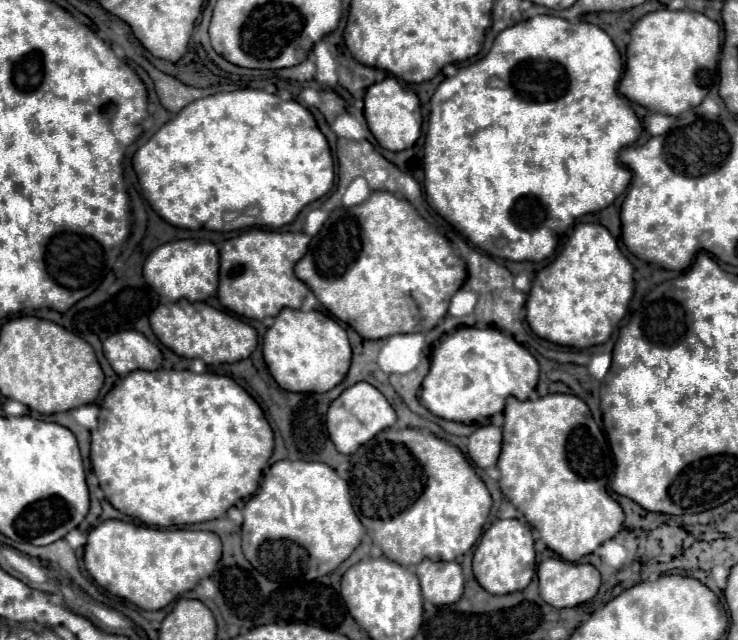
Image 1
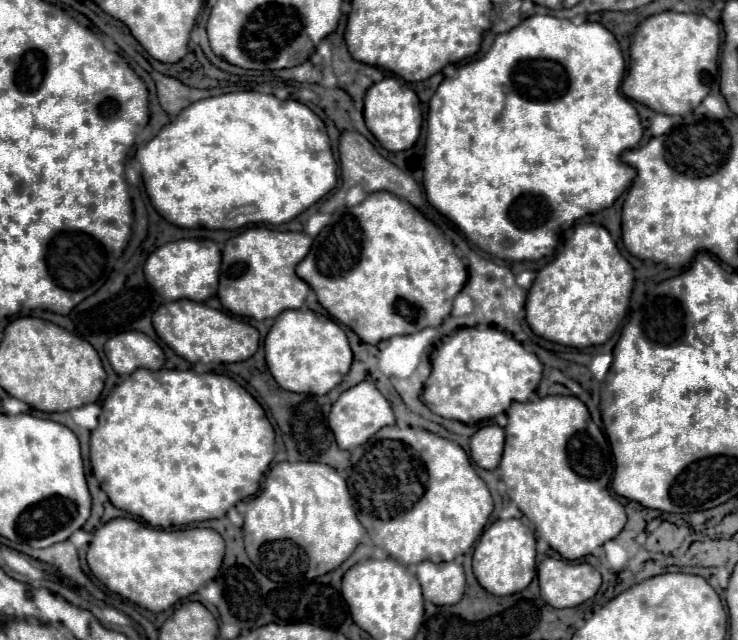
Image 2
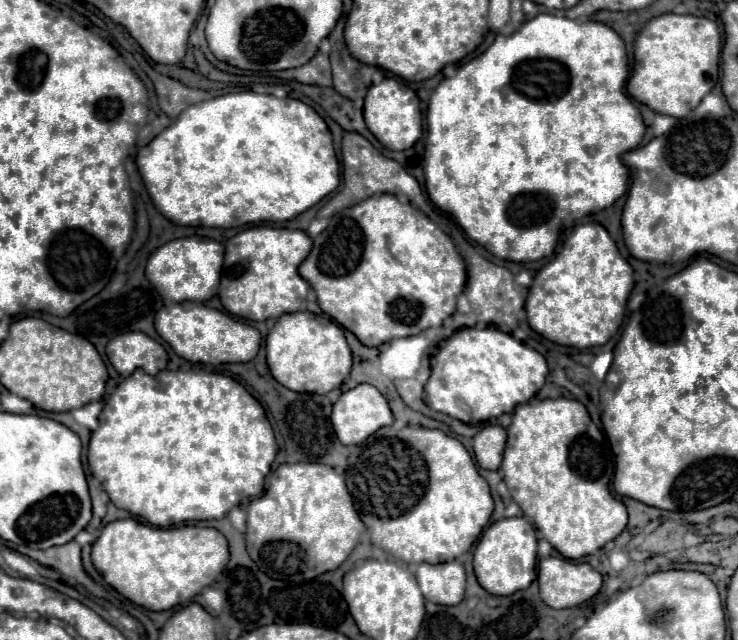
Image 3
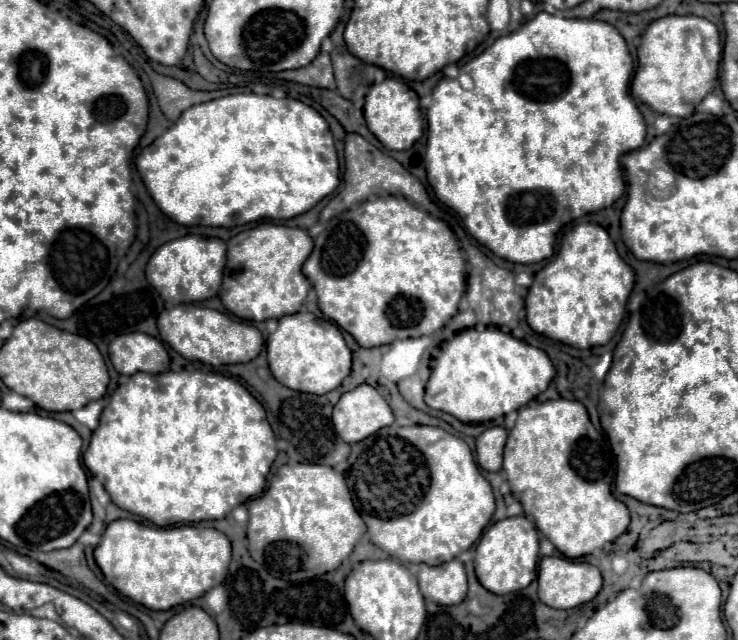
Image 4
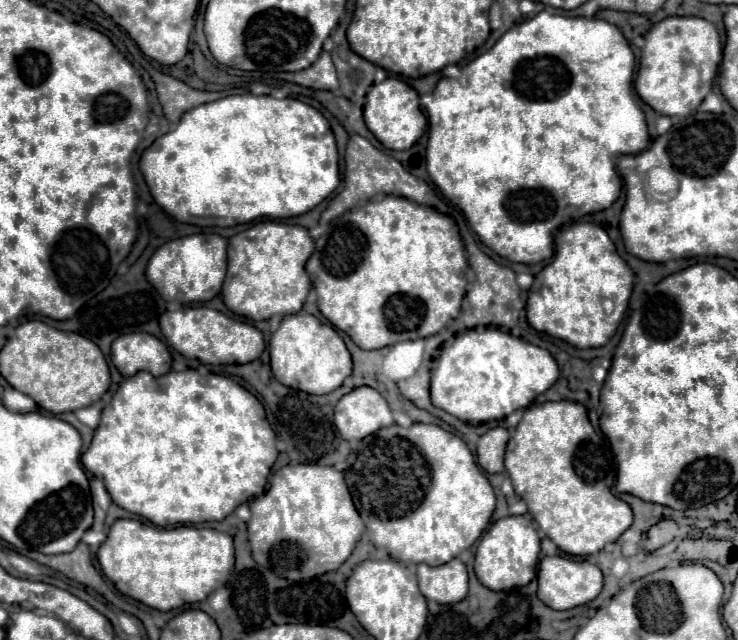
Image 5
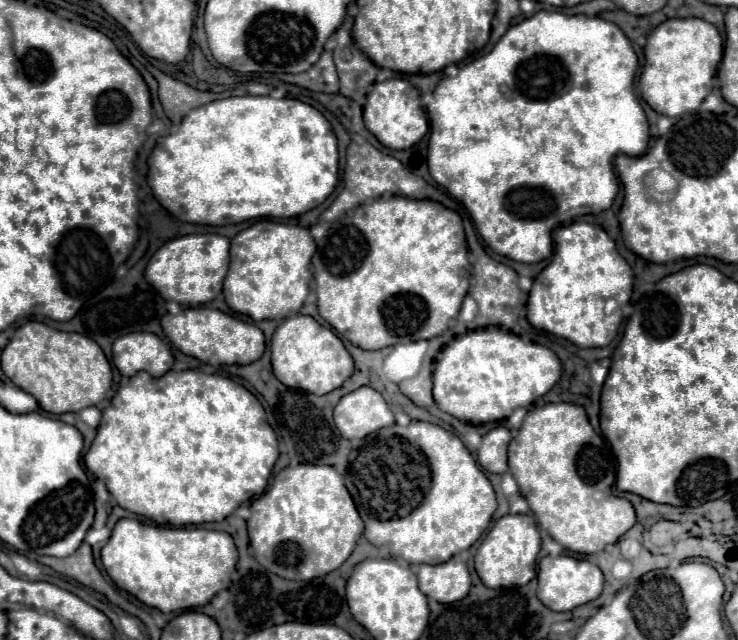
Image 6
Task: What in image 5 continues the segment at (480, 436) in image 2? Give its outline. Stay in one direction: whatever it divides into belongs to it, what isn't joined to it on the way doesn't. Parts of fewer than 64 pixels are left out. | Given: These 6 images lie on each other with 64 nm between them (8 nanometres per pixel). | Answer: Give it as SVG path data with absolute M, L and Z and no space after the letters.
M502 426L490 428L478 440L478 464L486 472L502 472L504 470L504 448L508 444L508 430Z

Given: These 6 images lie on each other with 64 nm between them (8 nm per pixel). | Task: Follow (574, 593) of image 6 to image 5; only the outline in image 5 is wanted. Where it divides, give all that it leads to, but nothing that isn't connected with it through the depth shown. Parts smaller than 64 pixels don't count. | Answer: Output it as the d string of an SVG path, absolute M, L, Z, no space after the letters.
M544 556L538 570L538 596L552 610L568 610L594 600L602 590L602 572L590 562L576 562L564 556Z

